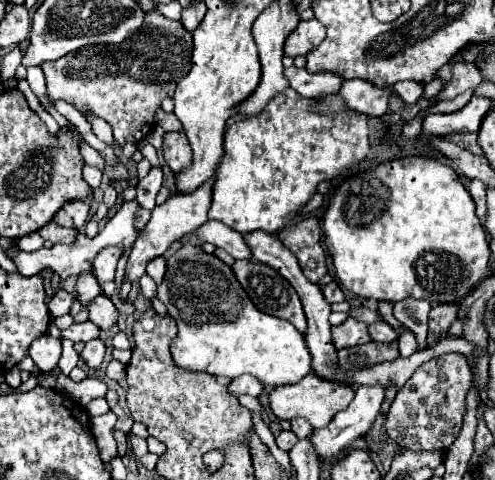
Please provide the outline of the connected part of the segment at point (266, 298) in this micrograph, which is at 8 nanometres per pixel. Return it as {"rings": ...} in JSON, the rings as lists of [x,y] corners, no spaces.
{"rings":[[[236,261],[232,269],[244,291],[250,295],[252,303],[262,313],[290,321],[300,333],[306,331],[302,303],[290,283],[282,279],[282,275],[278,275],[272,267],[266,267],[262,263],[258,267],[252,261]]]}

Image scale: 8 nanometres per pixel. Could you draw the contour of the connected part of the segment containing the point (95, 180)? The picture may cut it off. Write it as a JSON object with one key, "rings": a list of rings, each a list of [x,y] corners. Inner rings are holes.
{"rings":[[[84,165],[82,173],[84,173],[84,181],[86,181],[92,189],[96,189],[96,187],[100,185],[100,179],[102,179],[102,171],[100,171],[100,169],[90,167],[90,165]]]}

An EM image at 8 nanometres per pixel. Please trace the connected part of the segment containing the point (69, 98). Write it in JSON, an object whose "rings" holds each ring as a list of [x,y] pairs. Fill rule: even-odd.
{"rings":[[[148,11],[144,25],[122,43],[88,45],[42,65],[46,93],[52,101],[66,101],[82,115],[84,111],[110,123],[118,145],[142,141],[154,127],[154,113],[164,97],[174,95],[174,87],[190,69],[192,35],[180,21],[170,21],[158,11]]]}

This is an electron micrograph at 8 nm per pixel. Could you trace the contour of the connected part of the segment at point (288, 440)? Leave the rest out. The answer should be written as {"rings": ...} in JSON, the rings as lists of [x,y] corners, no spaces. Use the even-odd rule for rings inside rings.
{"rings":[[[282,431],[278,437],[276,437],[276,445],[282,449],[282,451],[290,451],[294,445],[296,445],[298,437],[292,433],[292,431]]]}

